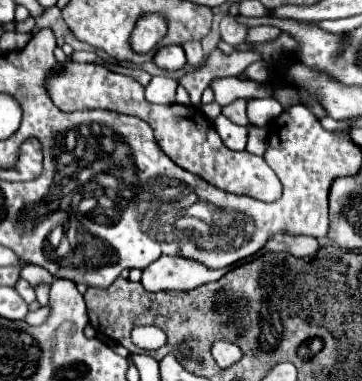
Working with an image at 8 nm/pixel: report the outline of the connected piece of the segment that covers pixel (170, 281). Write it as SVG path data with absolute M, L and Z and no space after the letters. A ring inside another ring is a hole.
M163 255L153 261L141 277L141 283L147 291L189 291L199 285L221 279L231 267L223 269L207 269L203 263L187 257L169 257Z

